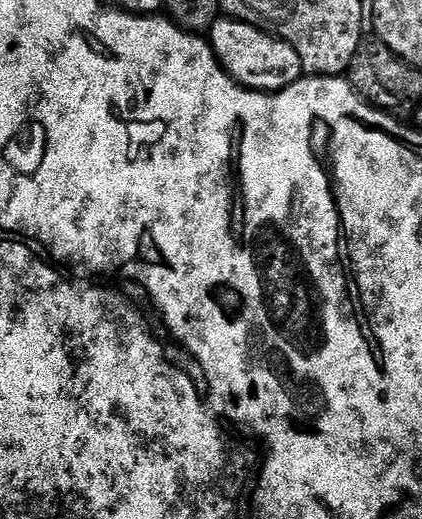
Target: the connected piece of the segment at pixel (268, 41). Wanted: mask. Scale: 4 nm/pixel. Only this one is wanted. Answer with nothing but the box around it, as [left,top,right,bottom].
[210,19,304,93]

